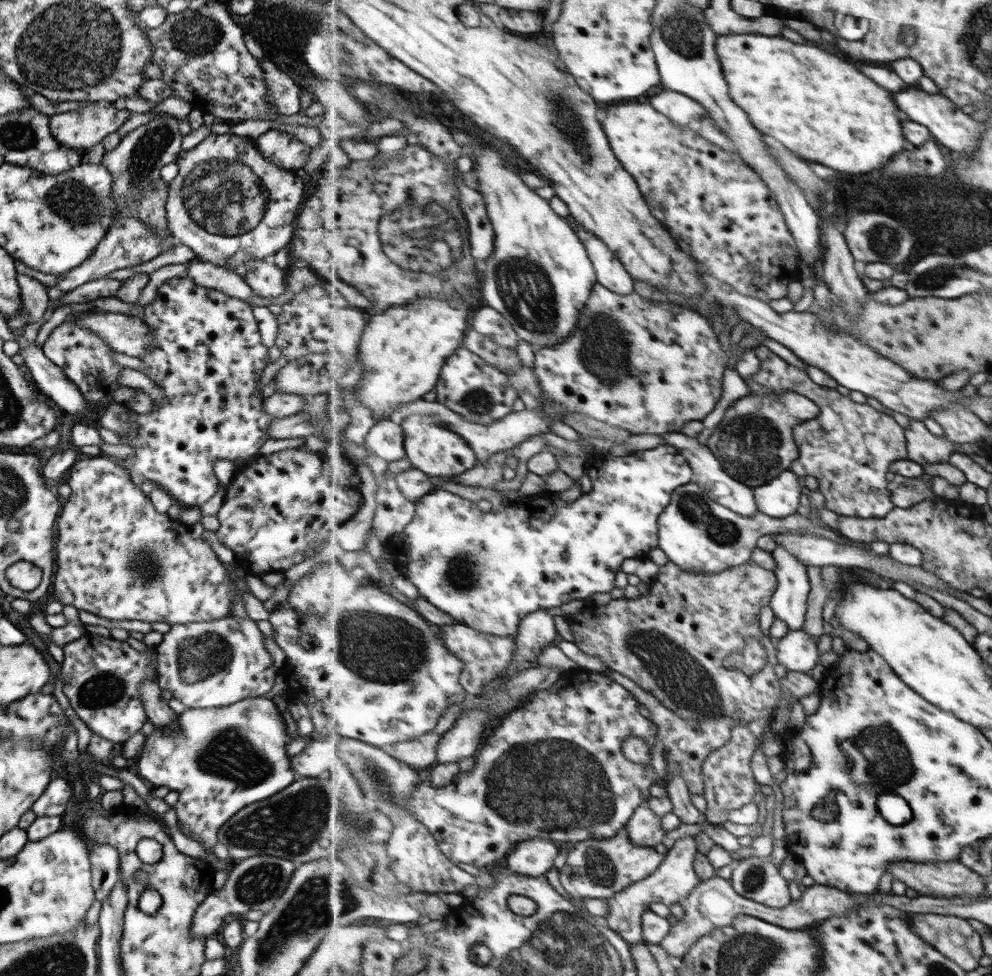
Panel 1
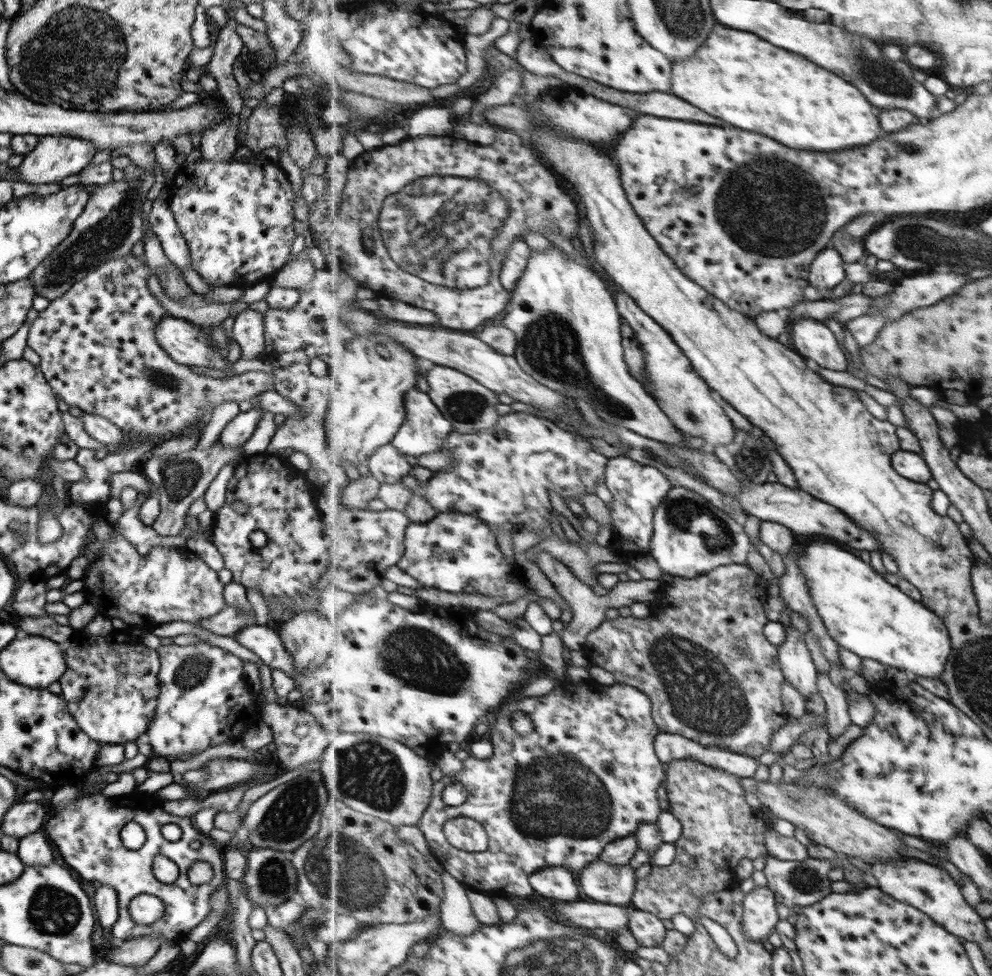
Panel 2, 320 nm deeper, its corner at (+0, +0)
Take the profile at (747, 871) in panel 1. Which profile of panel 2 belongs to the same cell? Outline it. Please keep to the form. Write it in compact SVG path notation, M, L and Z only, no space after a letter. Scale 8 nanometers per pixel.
M755 887L744 901L744 931L755 942L765 942L779 920L778 896L769 887Z

